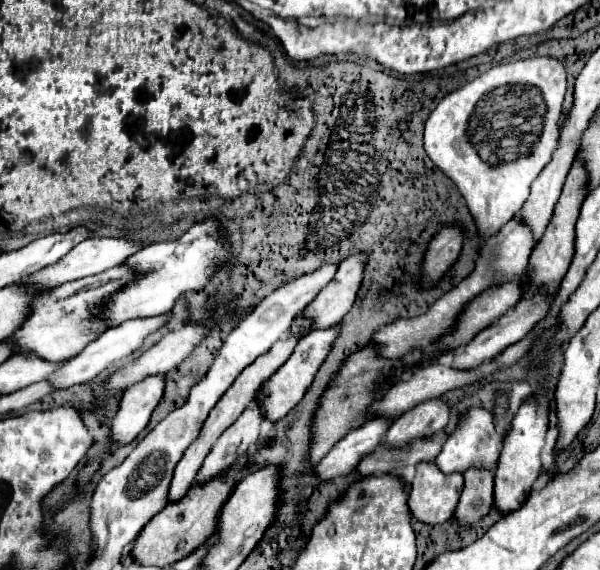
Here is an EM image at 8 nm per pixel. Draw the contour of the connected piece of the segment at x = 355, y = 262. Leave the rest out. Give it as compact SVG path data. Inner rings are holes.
M354 254L348 262L342 262L334 274L334 278L320 290L320 294L300 312L300 318L312 320L310 328L304 330L298 338L306 336L312 330L326 330L344 318L344 314L352 308L358 286L362 282L364 258L362 254Z

